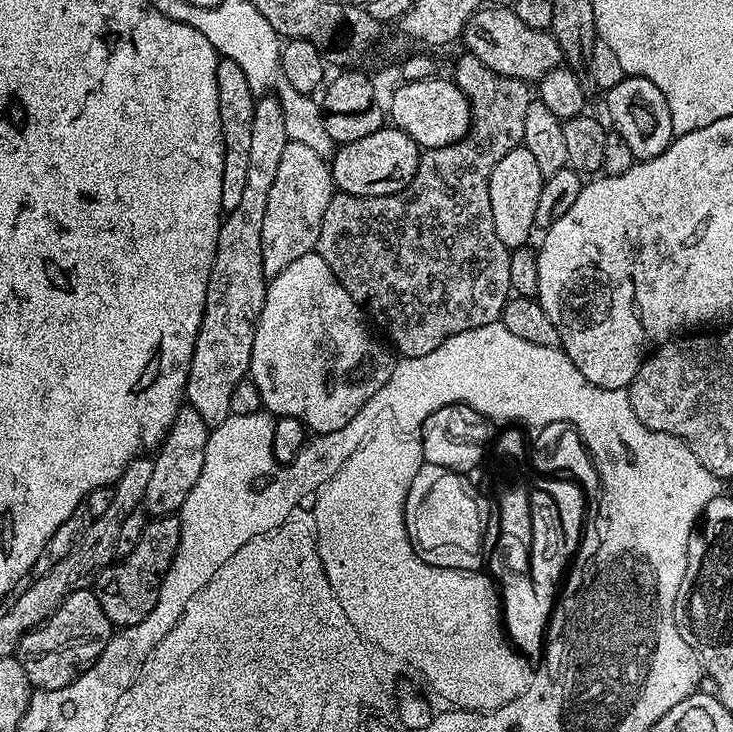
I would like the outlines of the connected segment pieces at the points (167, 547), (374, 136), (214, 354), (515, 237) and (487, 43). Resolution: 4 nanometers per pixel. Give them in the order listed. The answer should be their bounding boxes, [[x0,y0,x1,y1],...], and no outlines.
[[94,515,180,629],[330,128,421,197],[186,94,289,429],[490,146,544,248],[462,6,564,82]]

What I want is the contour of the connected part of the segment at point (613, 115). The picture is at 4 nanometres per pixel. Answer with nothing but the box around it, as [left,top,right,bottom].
[607,75,674,161]

